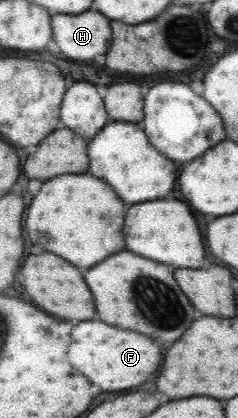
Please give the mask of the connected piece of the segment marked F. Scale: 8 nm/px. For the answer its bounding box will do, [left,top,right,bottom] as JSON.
[67,320,161,392]

